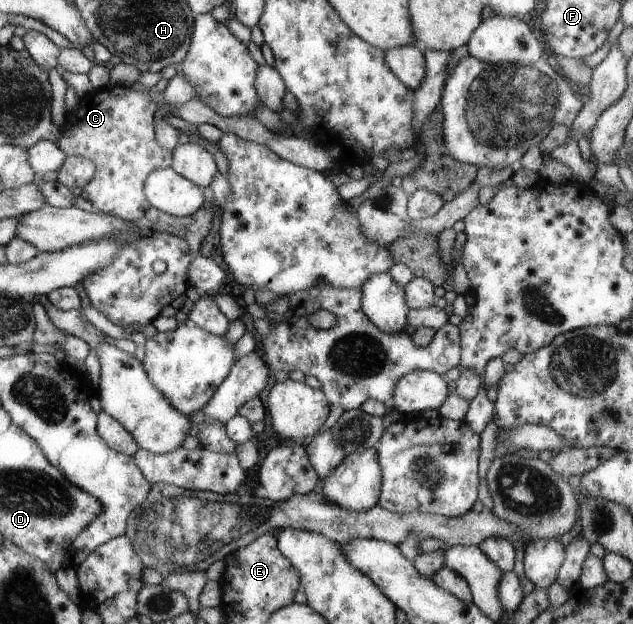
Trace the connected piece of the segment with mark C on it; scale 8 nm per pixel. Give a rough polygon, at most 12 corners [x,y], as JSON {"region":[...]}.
{"region":[[130,86],[92,89],[56,145],[92,161],[81,195],[143,223],[149,173],[171,166],[158,105]]}

